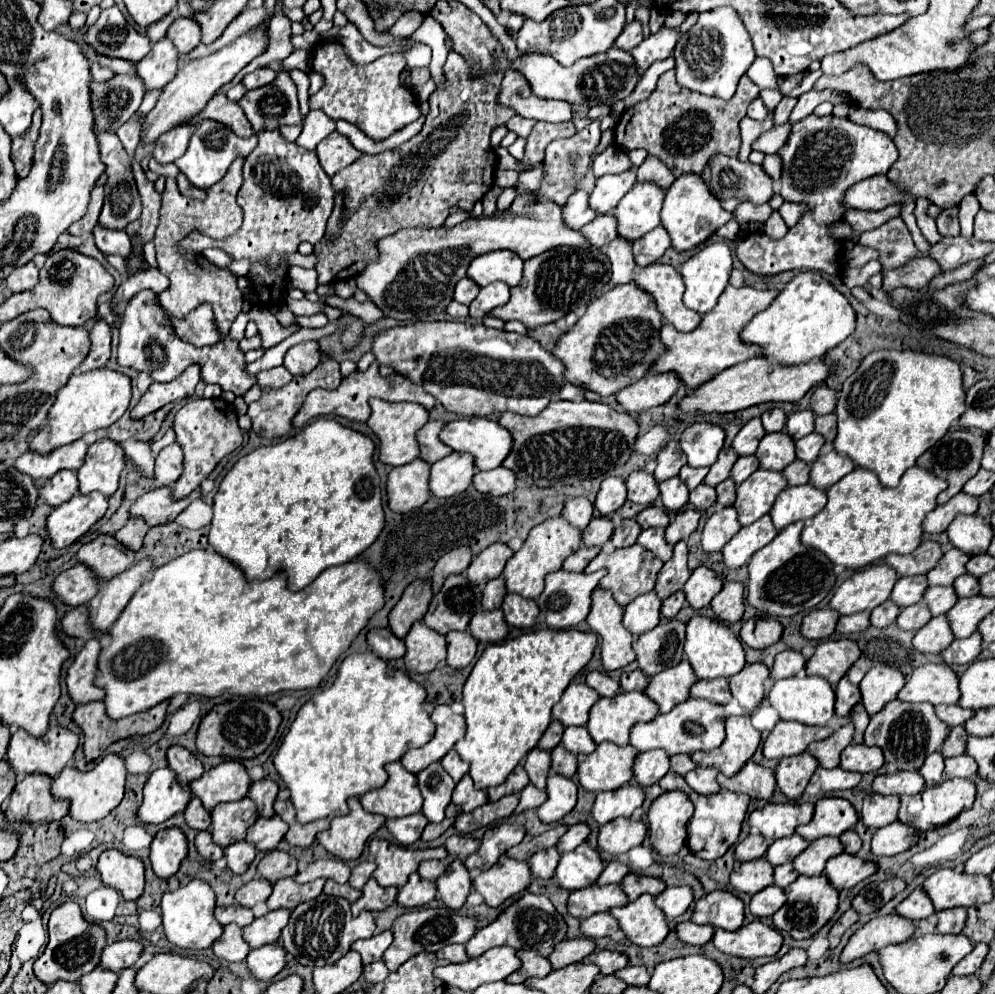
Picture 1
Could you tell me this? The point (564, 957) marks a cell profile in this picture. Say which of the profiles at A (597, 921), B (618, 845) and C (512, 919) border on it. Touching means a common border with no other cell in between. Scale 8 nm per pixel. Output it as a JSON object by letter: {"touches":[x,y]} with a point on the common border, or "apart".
{"A":{"touches":[588,938]},"B":"apart","C":{"touches":[555,945]}}

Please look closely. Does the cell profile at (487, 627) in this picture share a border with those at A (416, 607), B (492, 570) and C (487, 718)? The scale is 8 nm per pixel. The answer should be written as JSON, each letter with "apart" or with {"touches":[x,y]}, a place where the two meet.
{"A":"apart","B":"apart","C":{"touches":[497,642]}}

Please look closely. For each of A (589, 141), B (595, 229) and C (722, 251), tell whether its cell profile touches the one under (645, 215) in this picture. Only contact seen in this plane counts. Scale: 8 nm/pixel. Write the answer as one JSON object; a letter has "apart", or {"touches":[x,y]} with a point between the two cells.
{"A":"apart","B":{"touches":[616,222]},"C":"apart"}

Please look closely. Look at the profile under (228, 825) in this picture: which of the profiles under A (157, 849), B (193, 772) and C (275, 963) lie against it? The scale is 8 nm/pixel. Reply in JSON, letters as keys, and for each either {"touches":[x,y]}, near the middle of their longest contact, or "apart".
{"A":"apart","B":"apart","C":"apart"}

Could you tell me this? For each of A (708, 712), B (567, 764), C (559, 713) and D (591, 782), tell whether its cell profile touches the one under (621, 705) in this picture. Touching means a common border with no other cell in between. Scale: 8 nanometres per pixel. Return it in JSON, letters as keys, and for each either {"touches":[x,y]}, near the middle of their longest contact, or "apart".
{"A":{"touches":[639,722]},"B":"apart","C":{"touches":[589,711]},"D":{"touches":[613,743]}}

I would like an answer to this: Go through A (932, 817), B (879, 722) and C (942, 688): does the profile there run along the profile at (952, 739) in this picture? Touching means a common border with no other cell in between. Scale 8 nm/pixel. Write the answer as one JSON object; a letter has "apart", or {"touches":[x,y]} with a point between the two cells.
{"A":"apart","B":{"touches":[944,739]},"C":"apart"}

